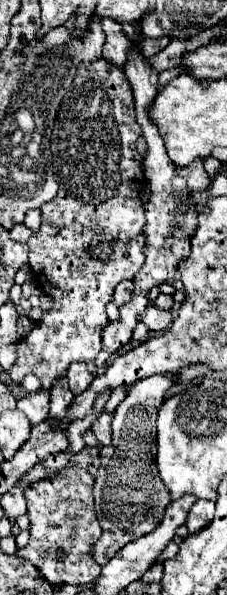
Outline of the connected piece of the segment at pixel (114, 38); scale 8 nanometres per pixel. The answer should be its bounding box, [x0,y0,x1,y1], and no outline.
[102,19,134,67]

